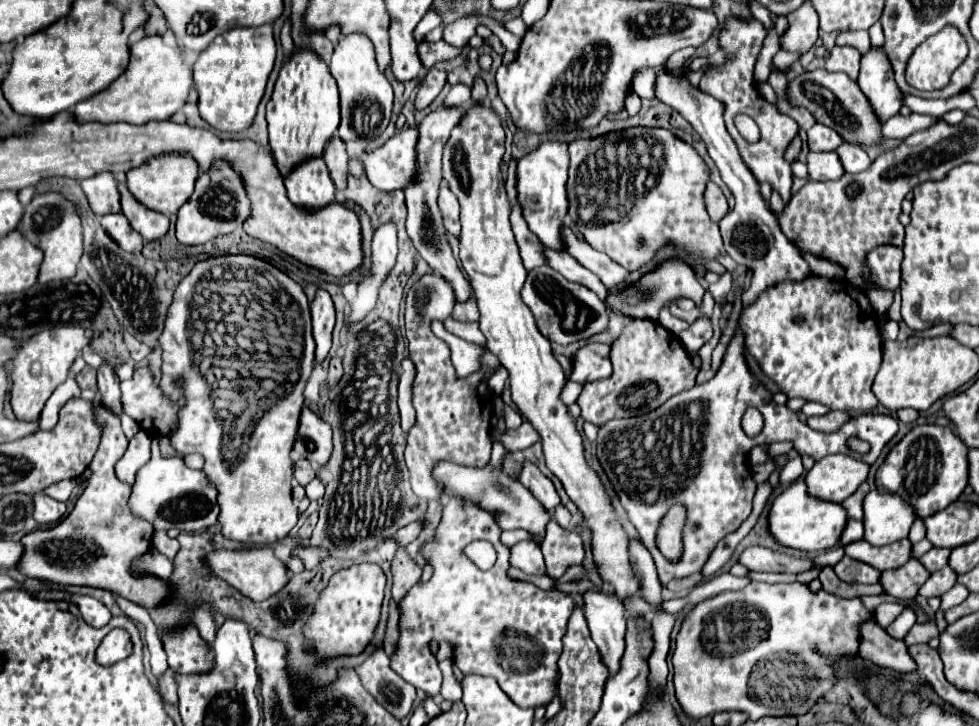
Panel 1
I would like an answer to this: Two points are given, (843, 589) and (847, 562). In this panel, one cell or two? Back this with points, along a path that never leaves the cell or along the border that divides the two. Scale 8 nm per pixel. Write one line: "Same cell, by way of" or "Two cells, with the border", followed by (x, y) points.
Two cells, with the border (833, 567), (834, 571), (836, 572), (836, 575), (846, 583), (880, 584)

